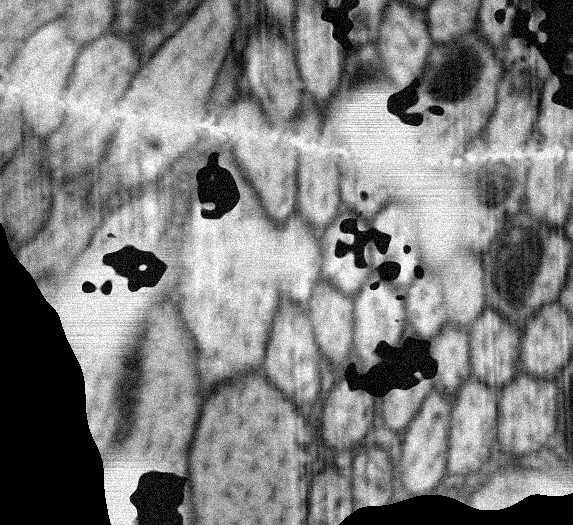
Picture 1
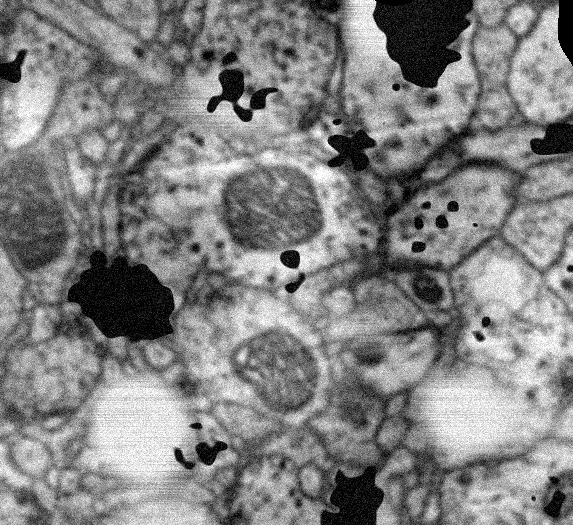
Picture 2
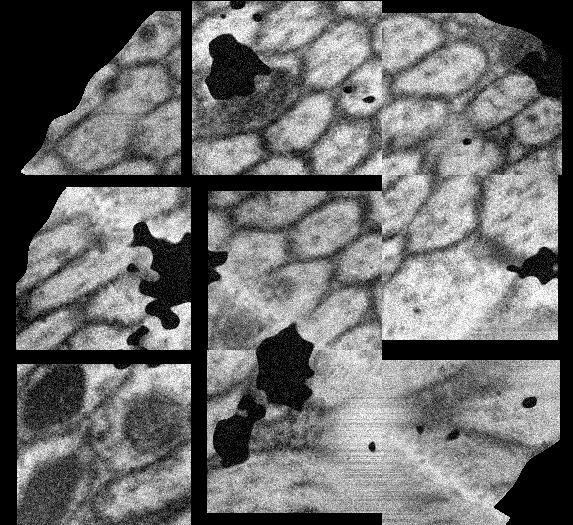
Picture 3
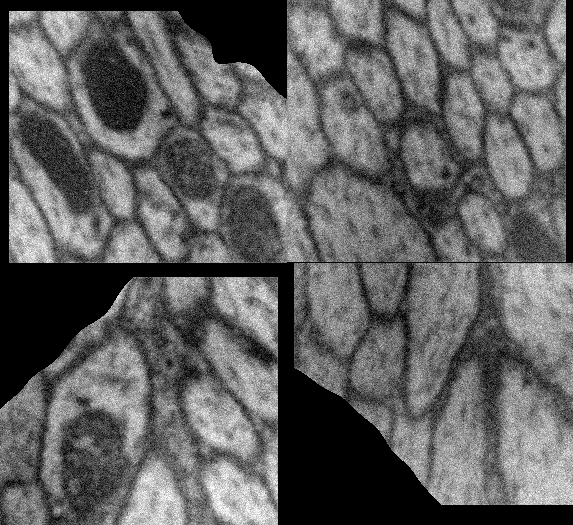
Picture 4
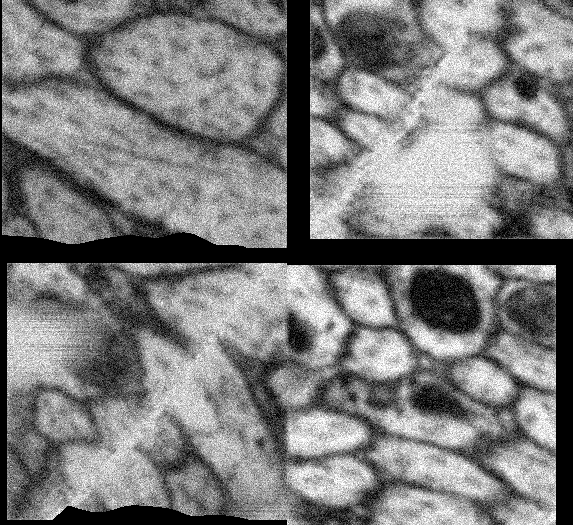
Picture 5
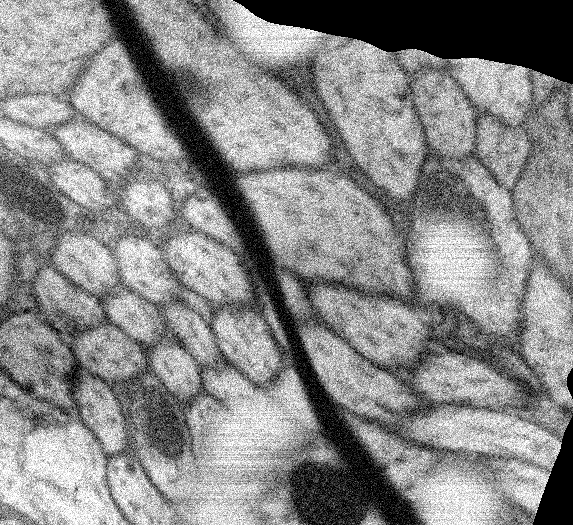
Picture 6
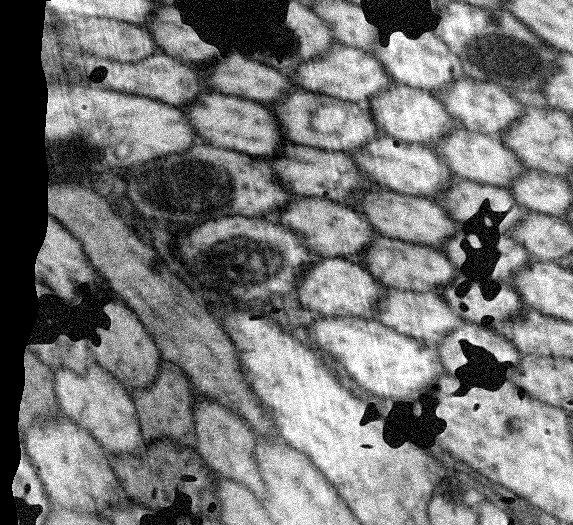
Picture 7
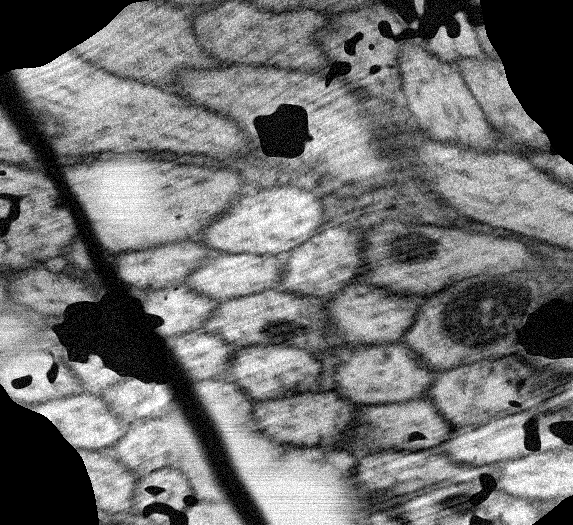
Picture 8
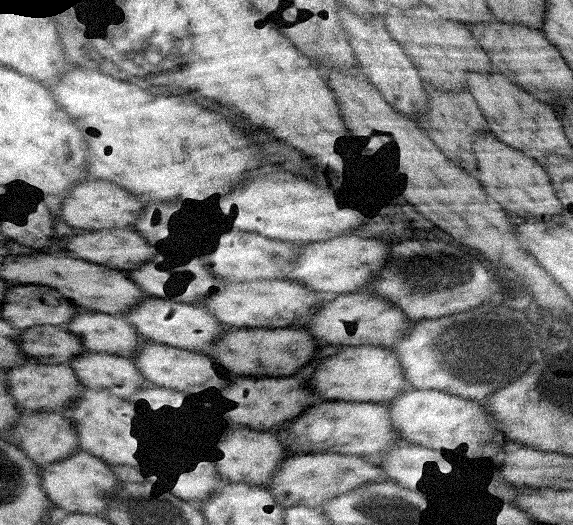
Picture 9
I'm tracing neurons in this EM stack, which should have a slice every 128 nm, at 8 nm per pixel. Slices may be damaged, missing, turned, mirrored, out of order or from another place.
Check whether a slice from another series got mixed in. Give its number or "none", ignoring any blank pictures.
2

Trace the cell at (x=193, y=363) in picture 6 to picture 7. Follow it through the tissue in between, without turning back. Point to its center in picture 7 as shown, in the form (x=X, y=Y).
(x=539, y=192)

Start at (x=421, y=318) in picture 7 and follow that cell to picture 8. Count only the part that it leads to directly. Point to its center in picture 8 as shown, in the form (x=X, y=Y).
(x=226, y=275)

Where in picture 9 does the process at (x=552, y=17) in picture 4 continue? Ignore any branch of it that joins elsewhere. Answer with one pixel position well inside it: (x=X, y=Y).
(x=45, y=437)

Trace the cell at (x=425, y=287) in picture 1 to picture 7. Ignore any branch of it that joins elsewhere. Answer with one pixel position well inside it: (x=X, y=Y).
(x=547, y=238)

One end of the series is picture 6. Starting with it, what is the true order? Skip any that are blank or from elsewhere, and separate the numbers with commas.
6, 5, 4, 1, 3, 8, 9, 7

